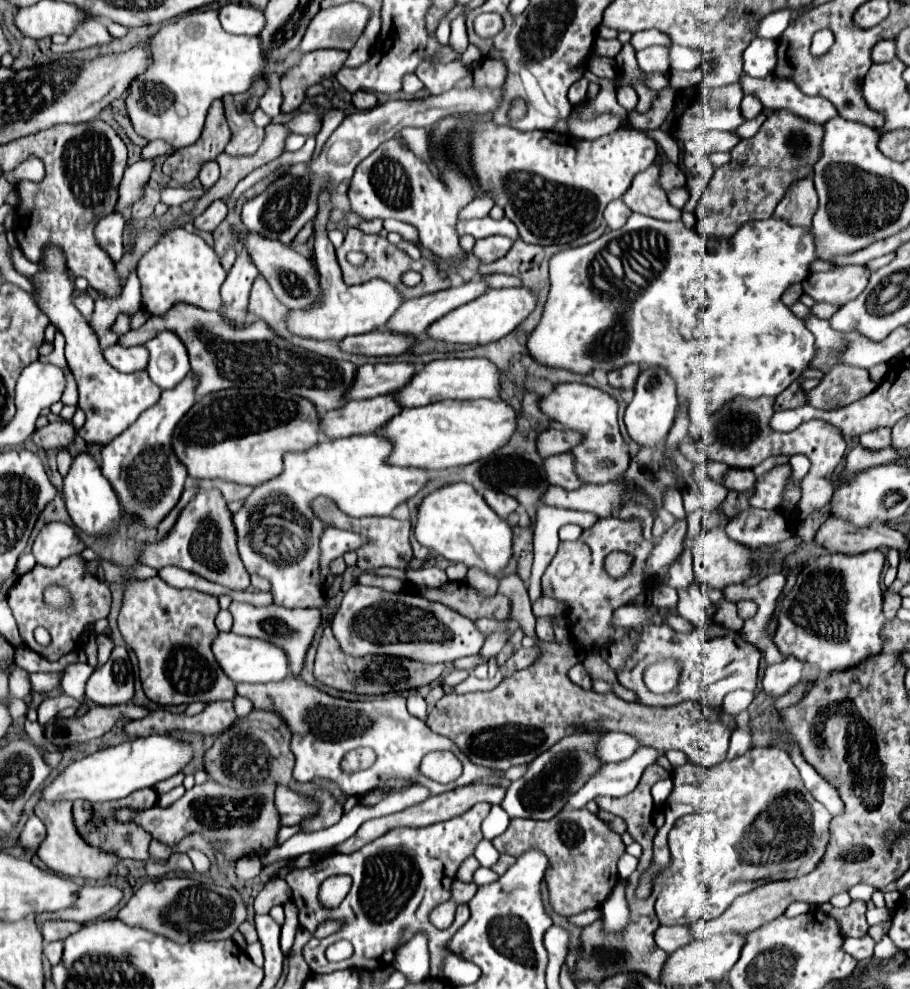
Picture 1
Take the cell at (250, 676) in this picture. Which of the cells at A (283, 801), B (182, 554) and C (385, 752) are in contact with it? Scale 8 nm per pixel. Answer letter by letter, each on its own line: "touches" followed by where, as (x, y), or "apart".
A: apart
B: apart
C: touches (263, 682)

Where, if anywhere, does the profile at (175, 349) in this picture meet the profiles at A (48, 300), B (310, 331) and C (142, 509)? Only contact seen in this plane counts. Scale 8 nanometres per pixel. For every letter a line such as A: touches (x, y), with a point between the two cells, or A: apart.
A: touches (152, 381)
B: apart
C: touches (177, 383)

